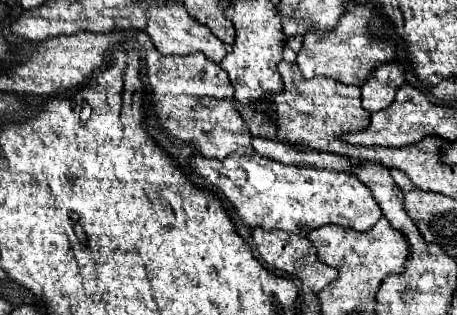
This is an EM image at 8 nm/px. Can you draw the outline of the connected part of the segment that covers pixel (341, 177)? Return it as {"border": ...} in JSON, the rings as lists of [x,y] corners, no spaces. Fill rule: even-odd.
{"border":[[[232,153],[232,157],[226,157],[224,161],[196,155],[190,165],[214,191],[232,203],[240,219],[250,229],[282,229],[306,237],[312,229],[328,223],[336,223],[354,231],[368,231],[382,217],[382,211],[368,187],[350,173],[284,165],[258,153]]]}

